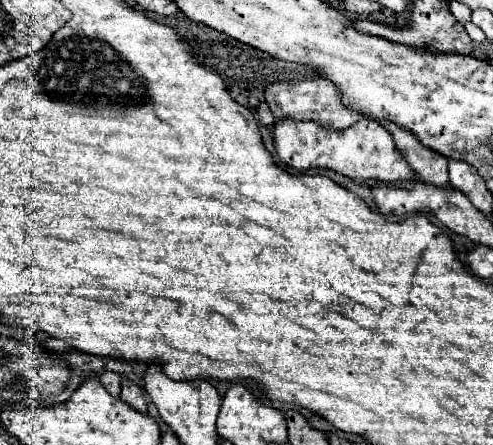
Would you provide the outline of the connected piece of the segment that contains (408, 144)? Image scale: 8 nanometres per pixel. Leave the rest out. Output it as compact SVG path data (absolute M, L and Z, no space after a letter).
M383 123L389 133L393 135L397 149L407 157L411 169L417 173L419 181L427 181L429 185L439 185L439 187L449 187L449 173L447 173L447 159L441 157L439 153L431 153L431 149L419 145L413 133L391 125Z

